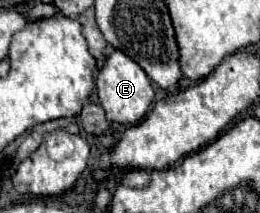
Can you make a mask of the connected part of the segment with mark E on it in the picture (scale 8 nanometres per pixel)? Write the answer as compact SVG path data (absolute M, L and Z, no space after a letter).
M114 50L108 56L108 60L104 62L104 66L100 68L100 72L96 76L96 90L98 90L100 104L106 112L106 118L110 122L118 122L118 124L126 124L126 126L138 124L146 116L146 112L152 104L152 98L154 98L154 88L152 88L150 78L146 76L146 72L120 50Z

